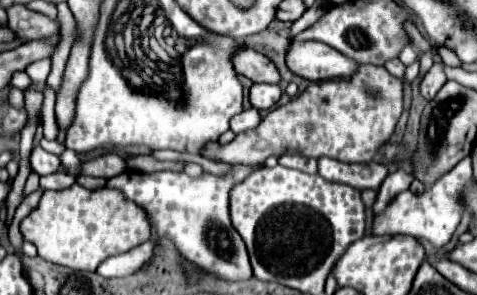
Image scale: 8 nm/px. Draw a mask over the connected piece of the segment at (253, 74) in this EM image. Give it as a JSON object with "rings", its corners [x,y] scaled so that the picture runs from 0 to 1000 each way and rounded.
{"rings":[[[514,163],[493,183],[488,217],[497,231],[497,251],[518,258],[526,278],[560,278],[560,285],[585,285],[589,251],[581,224],[547,176],[530,163]]]}

